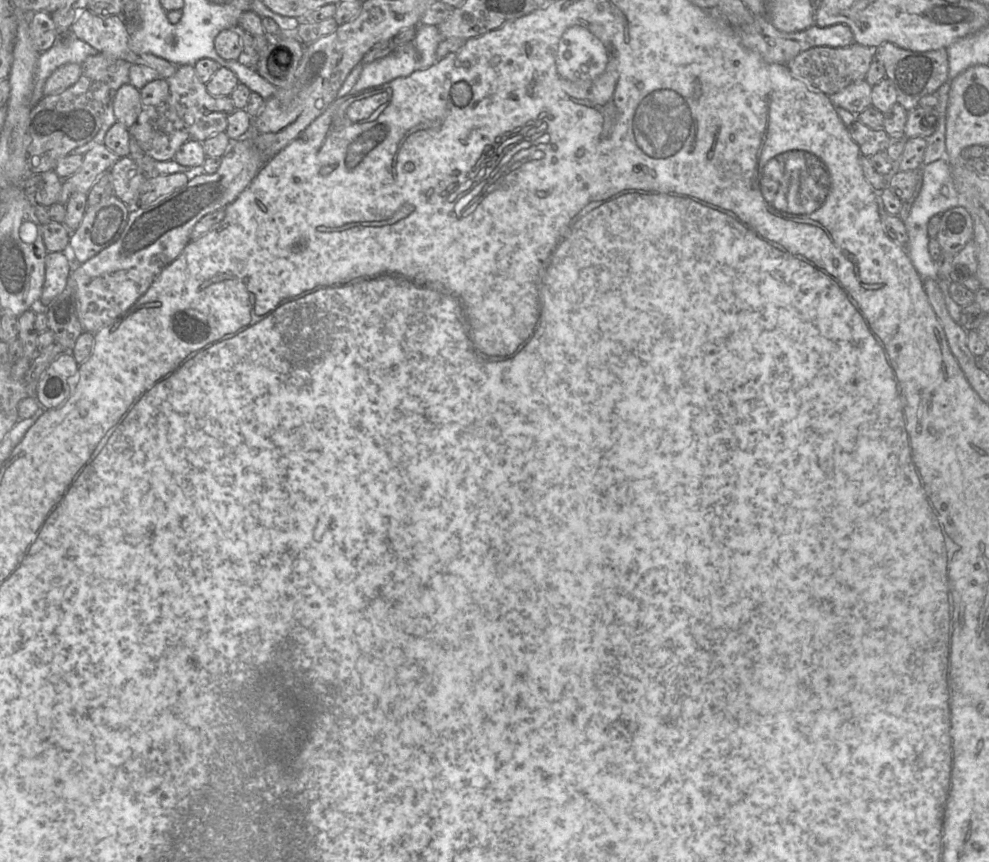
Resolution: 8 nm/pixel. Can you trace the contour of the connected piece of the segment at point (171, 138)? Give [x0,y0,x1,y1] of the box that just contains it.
[128,103,191,161]

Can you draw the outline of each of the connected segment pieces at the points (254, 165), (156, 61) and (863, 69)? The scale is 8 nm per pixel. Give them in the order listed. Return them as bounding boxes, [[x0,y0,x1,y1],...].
[[68,137,267,333],[70,9,177,79],[786,42,874,96]]

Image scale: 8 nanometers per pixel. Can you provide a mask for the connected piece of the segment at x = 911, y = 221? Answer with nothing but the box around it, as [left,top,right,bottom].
[904,159,962,323]

